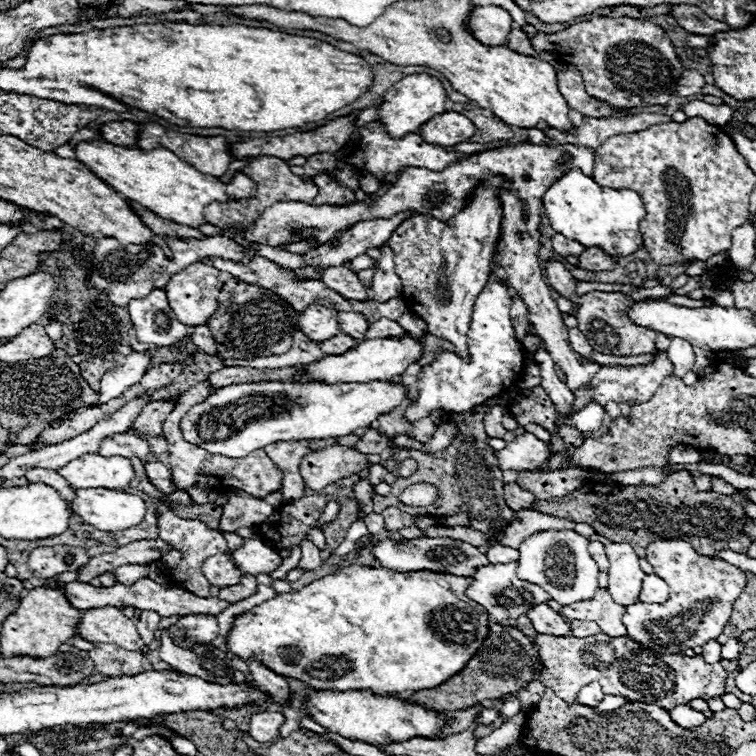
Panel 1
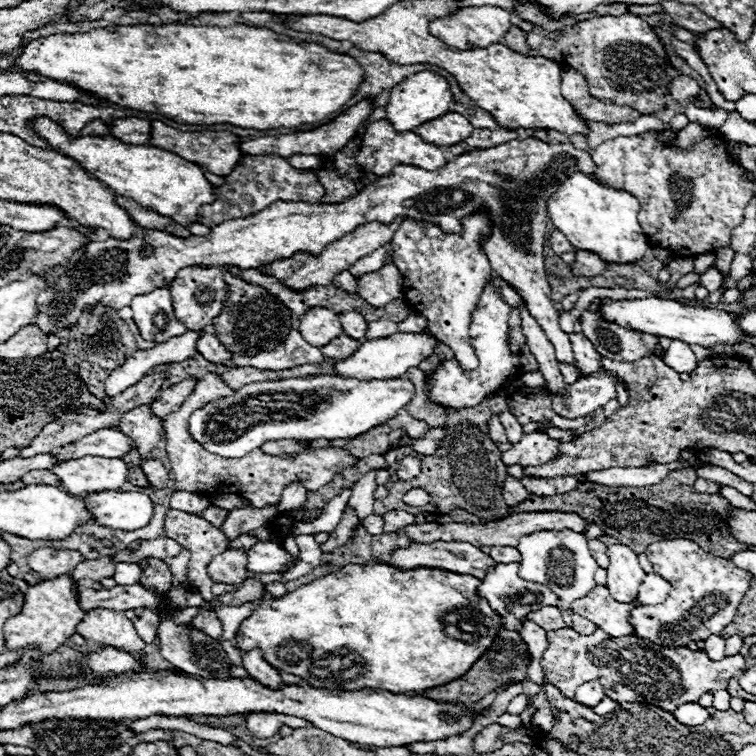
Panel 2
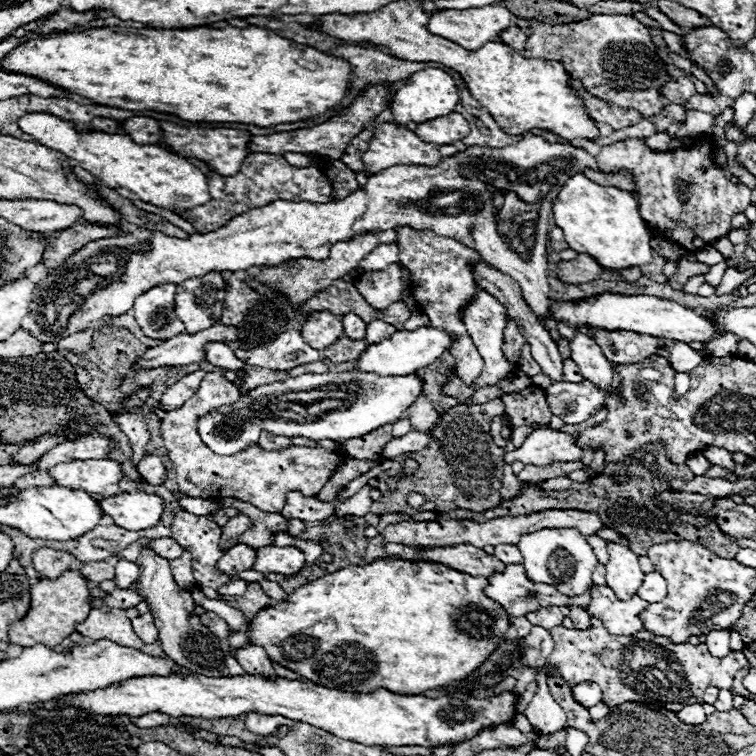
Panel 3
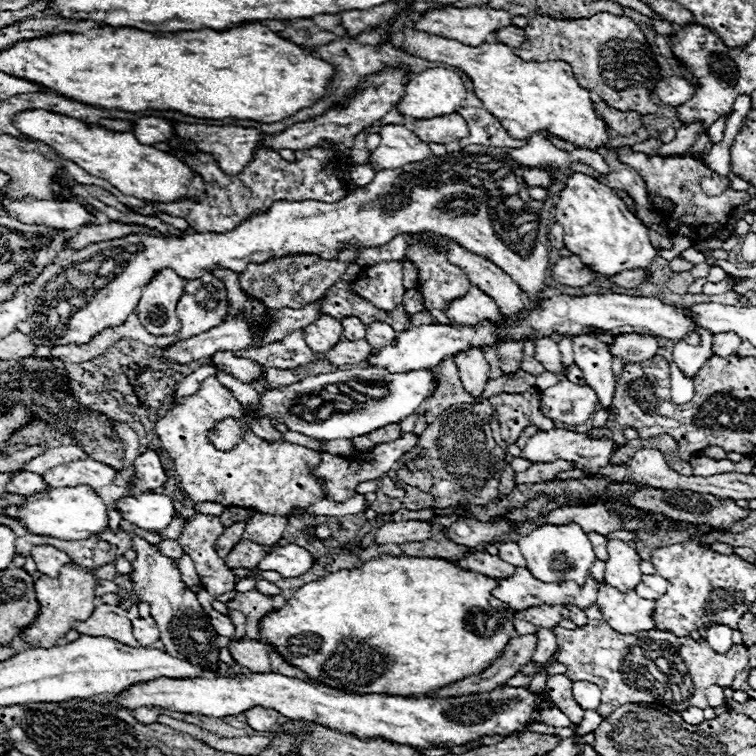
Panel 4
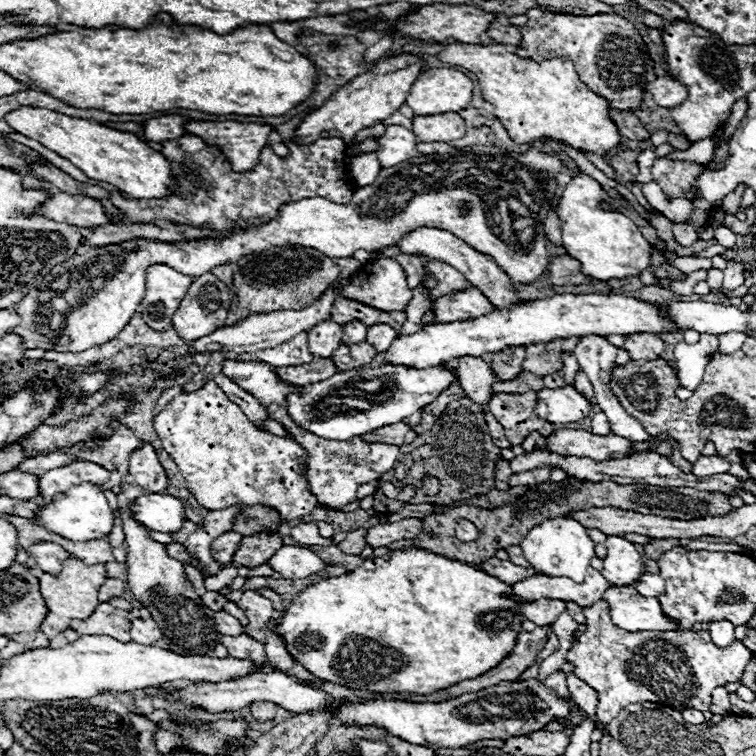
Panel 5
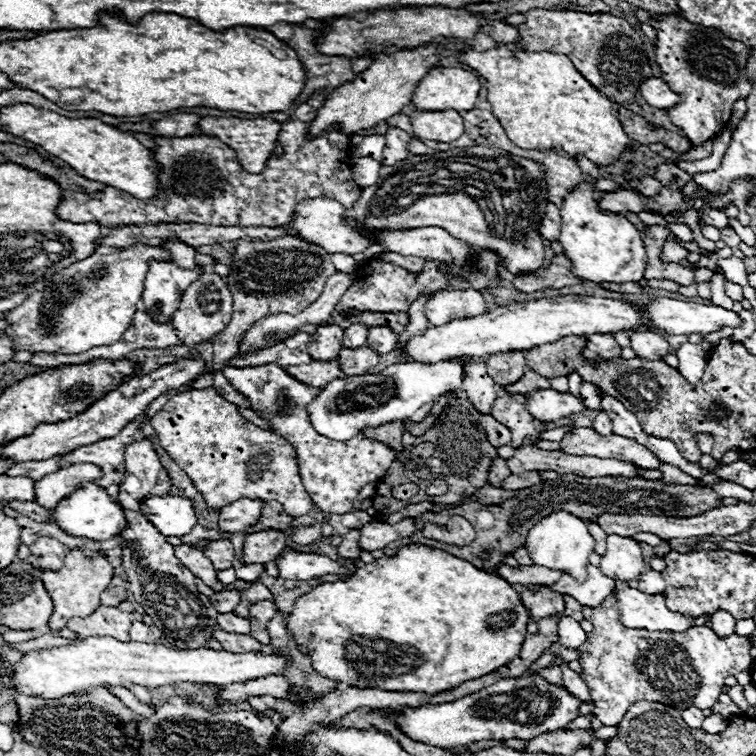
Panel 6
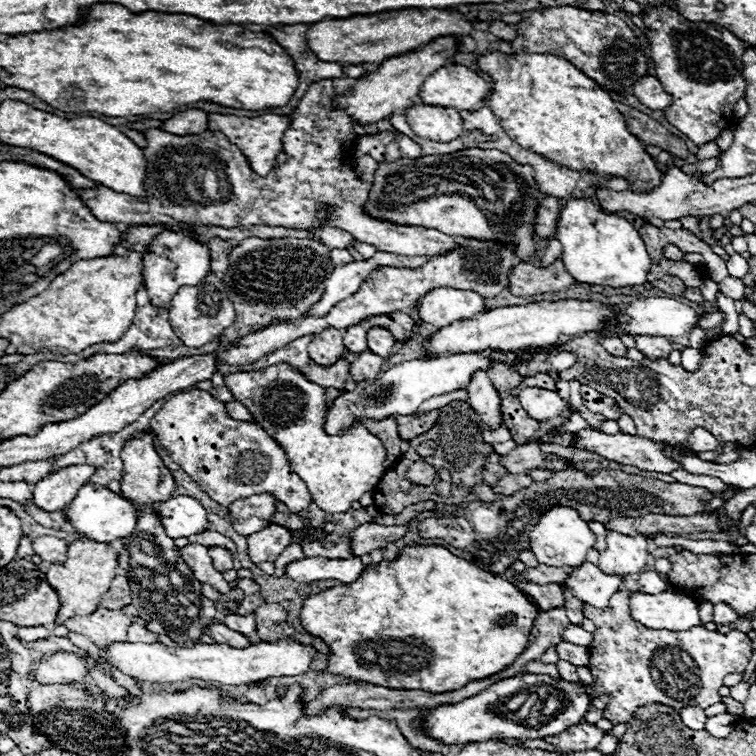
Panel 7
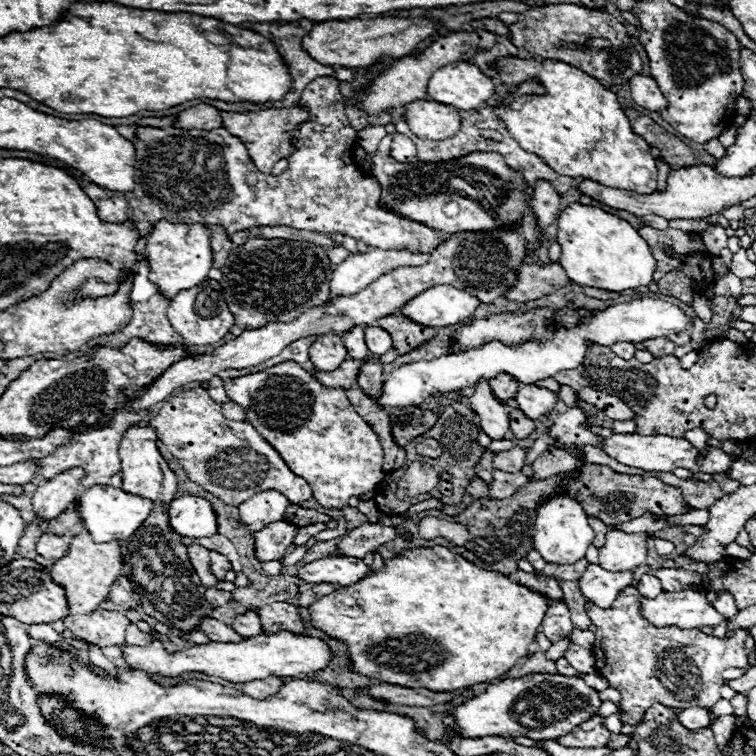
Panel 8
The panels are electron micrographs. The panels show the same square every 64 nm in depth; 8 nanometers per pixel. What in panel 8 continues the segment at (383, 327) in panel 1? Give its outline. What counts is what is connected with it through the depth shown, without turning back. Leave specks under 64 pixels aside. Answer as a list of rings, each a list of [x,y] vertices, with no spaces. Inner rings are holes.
[[[368,326],[364,330],[364,338],[366,338],[366,346],[374,356],[382,356],[392,348],[392,336],[376,326]]]

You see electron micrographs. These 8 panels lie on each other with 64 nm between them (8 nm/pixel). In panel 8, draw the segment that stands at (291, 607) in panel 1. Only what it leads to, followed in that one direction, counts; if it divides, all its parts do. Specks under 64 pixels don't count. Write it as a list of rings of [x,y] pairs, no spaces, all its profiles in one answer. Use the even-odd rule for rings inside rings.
[[[434,546],[434,548],[404,550],[402,554],[392,558],[390,562],[384,562],[382,570],[376,570],[370,576],[366,576],[364,582],[344,586],[344,588],[336,590],[334,594],[318,598],[318,602],[310,604],[308,614],[310,614],[310,624],[314,628],[320,628],[330,638],[340,640],[348,646],[348,656],[350,656],[350,662],[352,662],[350,668],[354,672],[358,672],[362,676],[368,676],[368,678],[374,678],[374,680],[380,680],[380,682],[390,682],[390,684],[396,684],[396,686],[426,686],[426,690],[460,690],[460,688],[472,688],[474,684],[488,684],[492,680],[500,680],[500,678],[506,676],[506,672],[512,666],[516,666],[522,658],[526,658],[528,656],[528,646],[530,646],[530,642],[534,642],[536,630],[540,628],[546,610],[548,610],[548,602],[542,594],[536,594],[536,592],[508,580],[504,574],[478,568],[476,564],[468,562],[466,558],[462,558],[458,554],[452,554],[444,546]]]

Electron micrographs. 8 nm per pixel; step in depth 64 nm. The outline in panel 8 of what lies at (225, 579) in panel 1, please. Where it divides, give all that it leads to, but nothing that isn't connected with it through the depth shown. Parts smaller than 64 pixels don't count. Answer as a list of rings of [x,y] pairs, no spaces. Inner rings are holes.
[[[274,522],[258,532],[254,532],[254,550],[260,562],[278,560],[284,556],[284,550],[292,544],[298,528],[288,522]]]

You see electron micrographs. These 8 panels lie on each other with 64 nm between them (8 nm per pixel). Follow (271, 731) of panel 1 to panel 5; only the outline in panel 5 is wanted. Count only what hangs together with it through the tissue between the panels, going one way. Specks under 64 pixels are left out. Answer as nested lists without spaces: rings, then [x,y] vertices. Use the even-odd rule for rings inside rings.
[[[254,702],[250,706],[250,712],[252,712],[252,718],[258,722],[258,724],[264,724],[268,720],[274,720],[276,716],[276,706],[272,706],[270,702]]]

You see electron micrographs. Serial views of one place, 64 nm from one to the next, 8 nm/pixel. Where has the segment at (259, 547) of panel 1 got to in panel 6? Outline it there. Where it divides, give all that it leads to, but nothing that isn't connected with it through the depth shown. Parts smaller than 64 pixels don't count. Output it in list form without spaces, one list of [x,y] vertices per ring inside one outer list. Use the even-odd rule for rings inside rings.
[[[284,550],[276,558],[276,566],[280,578],[284,580],[312,580],[314,576],[324,576],[324,574],[340,574],[342,578],[348,578],[348,574],[340,564],[312,552]]]

